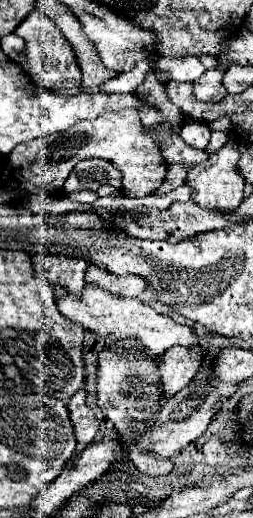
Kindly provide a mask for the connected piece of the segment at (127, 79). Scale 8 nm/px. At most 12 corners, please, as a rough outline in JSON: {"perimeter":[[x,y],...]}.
{"perimeter":[[149,59],[137,63],[137,69],[105,81],[101,91],[131,93],[141,85],[145,71],[153,67]]}

